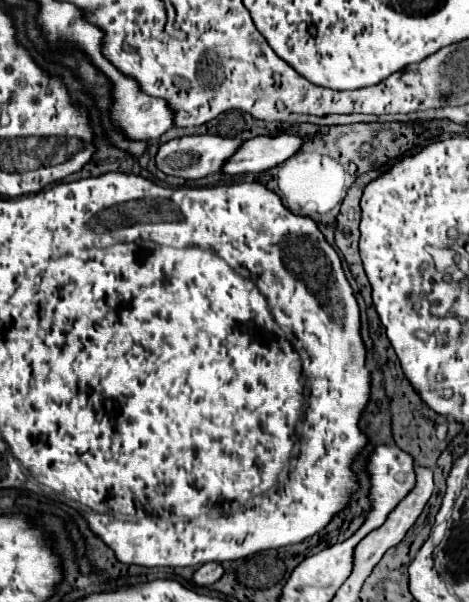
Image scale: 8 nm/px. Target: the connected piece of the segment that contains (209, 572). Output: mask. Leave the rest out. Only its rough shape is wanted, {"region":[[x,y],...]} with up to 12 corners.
{"region":[[218,562],[202,564],[194,574],[196,586],[210,586],[224,574]]}

